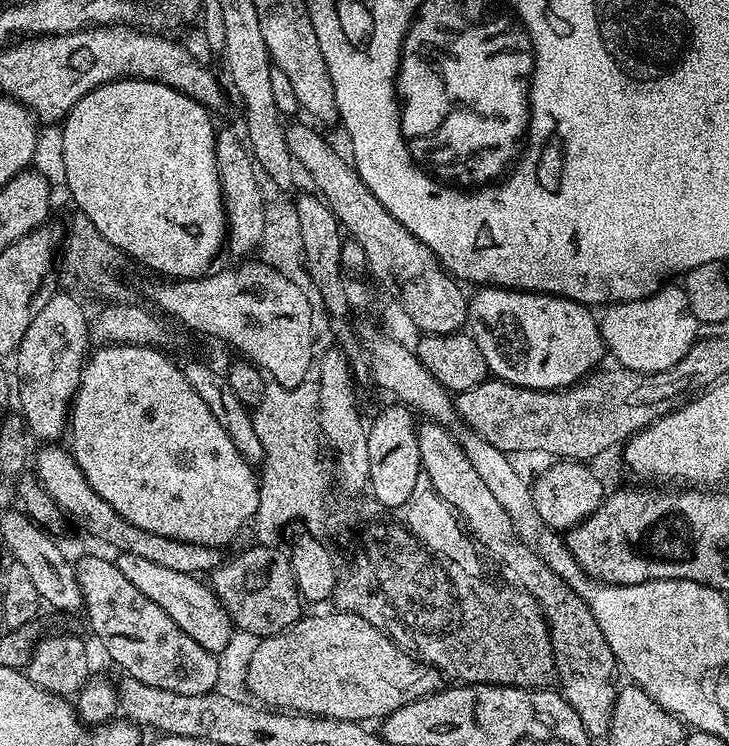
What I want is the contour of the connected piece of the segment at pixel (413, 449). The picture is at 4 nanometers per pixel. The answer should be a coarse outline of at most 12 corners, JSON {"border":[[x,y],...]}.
{"border":[[413,409],[367,425],[375,497],[399,506],[422,479]]}

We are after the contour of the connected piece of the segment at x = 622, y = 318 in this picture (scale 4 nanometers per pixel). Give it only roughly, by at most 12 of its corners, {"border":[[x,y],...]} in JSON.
{"border":[[683,287],[612,302],[598,323],[610,356],[670,370],[702,328]]}

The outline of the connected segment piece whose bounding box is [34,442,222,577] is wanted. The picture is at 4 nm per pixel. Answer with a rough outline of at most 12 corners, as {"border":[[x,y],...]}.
{"border":[[67,447],[34,452],[61,511],[117,553],[199,577],[221,549],[134,526],[90,486]]}

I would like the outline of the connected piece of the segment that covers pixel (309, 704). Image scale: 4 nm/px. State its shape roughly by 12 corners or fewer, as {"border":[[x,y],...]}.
{"border":[[356,611],[257,643],[273,710],[376,722],[442,673]]}

